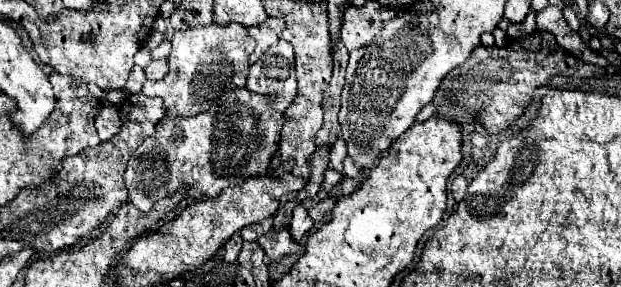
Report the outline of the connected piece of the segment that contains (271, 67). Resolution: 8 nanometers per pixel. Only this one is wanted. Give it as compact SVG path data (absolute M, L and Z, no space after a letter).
M280 39L250 67L246 89L258 95L274 97L272 107L284 113L296 95L296 73L292 63L292 45Z

